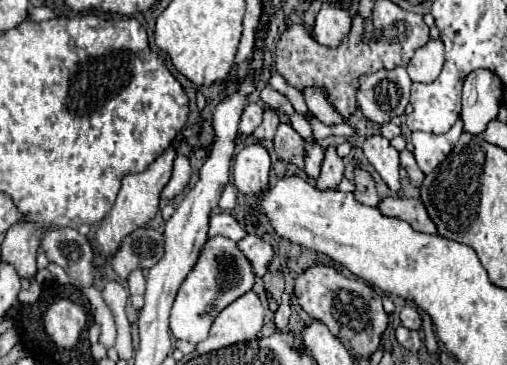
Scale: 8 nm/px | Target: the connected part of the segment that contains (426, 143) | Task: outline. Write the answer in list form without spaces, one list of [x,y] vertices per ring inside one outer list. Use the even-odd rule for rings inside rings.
[[[457,119],[455,125],[443,135],[413,133],[413,145],[415,145],[413,155],[417,159],[419,169],[423,173],[431,173],[447,157],[447,153],[451,153],[461,131],[463,131],[463,121]]]

